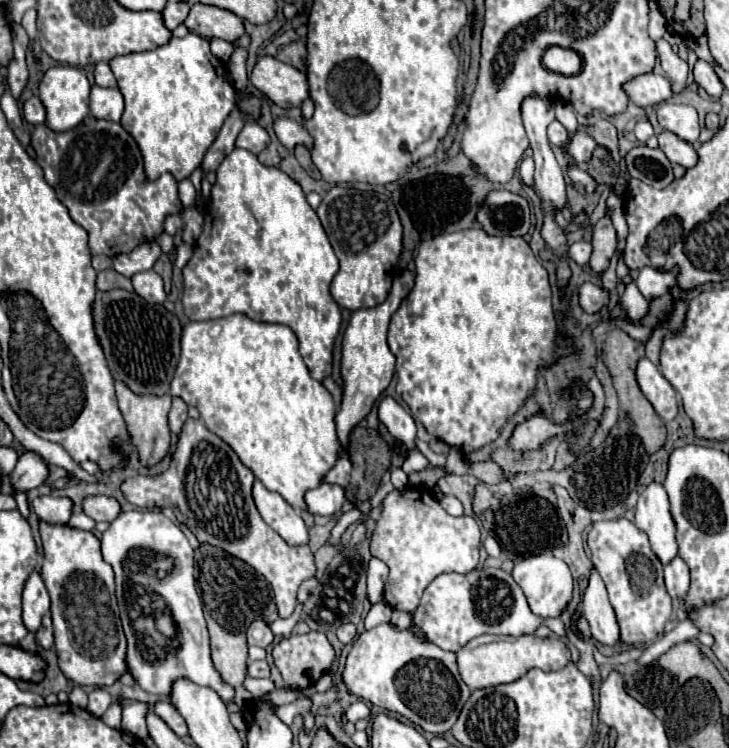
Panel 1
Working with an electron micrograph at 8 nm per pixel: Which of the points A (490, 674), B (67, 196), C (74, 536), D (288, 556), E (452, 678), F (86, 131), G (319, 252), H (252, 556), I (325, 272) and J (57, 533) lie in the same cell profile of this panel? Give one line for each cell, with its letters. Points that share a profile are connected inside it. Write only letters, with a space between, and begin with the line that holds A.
A
B F
C J
D H
E
G I

